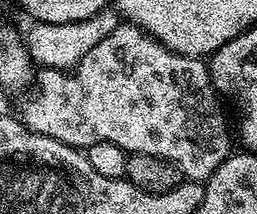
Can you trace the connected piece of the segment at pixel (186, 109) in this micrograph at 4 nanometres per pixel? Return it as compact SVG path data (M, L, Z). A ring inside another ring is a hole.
M127 22L120 23L114 30L114 34L102 38L102 42L98 42L98 46L94 46L94 50L90 50L90 54L86 54L86 58L82 58L82 62L71 71L67 72L58 68L40 68L35 73L34 87L31 92L32 94L25 100L24 105L20 108L20 113L18 113L19 119L28 131L37 132L43 136L52 136L58 142L81 150L94 146L94 142L114 142L114 146L124 149L129 154L134 152L154 154L158 158L166 158L170 162L174 162L180 167L181 177L192 182L208 180L210 174L214 174L214 170L218 170L218 166L222 166L222 162L234 148L231 138L228 137L228 124L224 121L224 112L220 109L219 102L221 103L221 101L218 99L217 90L212 84L209 65L203 59L172 52L164 44L159 44L154 37L149 36L148 33L136 27L136 25Z

